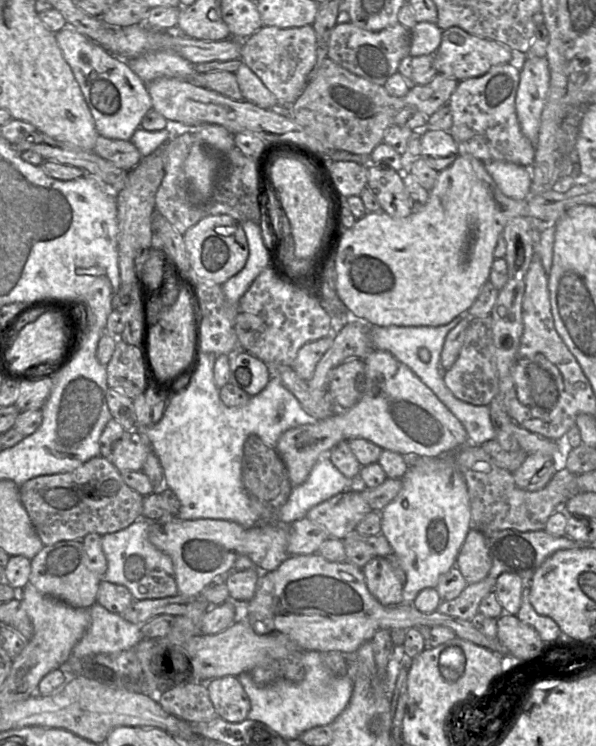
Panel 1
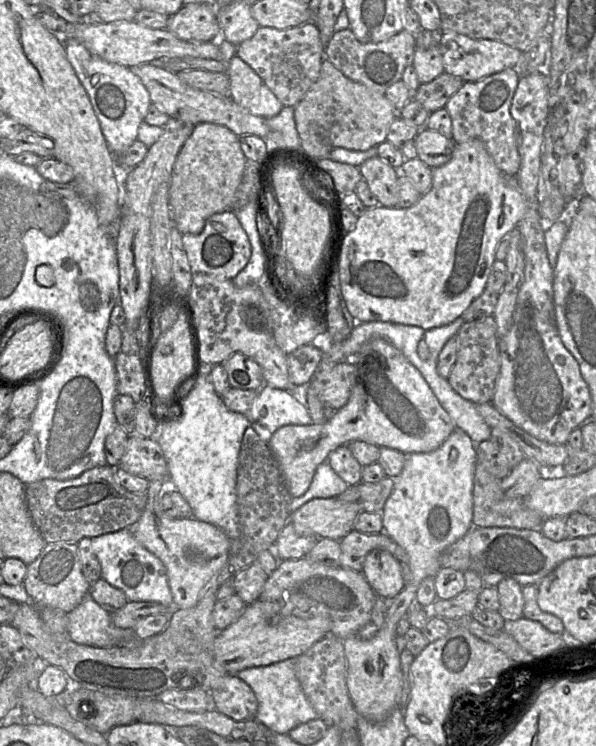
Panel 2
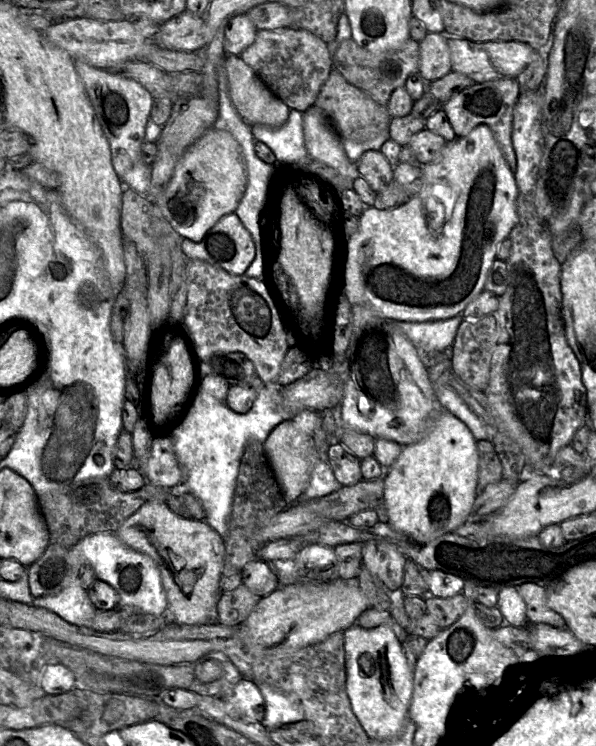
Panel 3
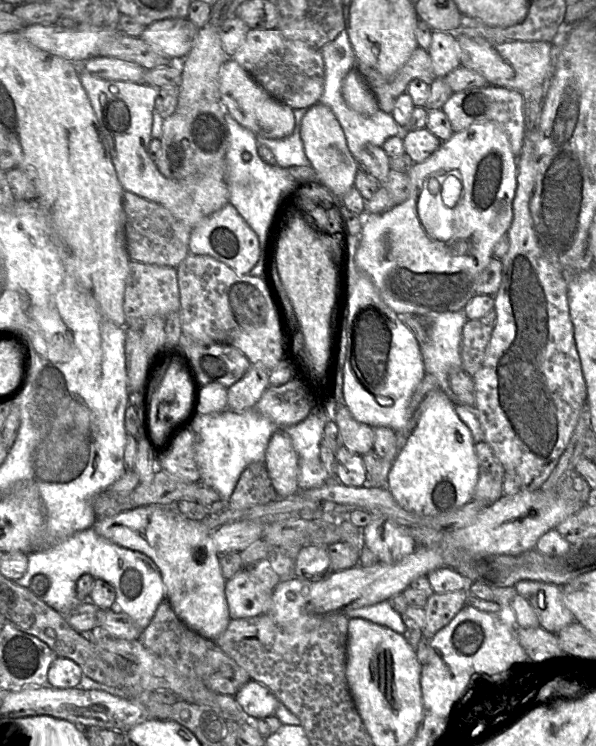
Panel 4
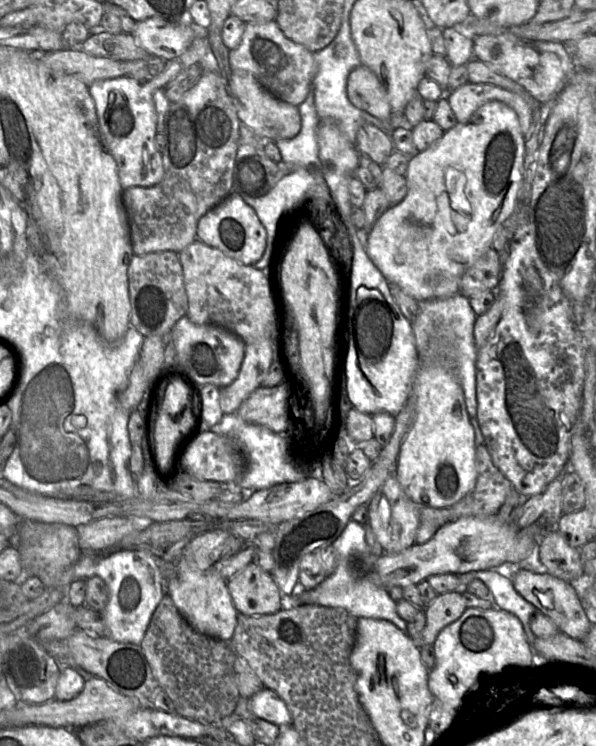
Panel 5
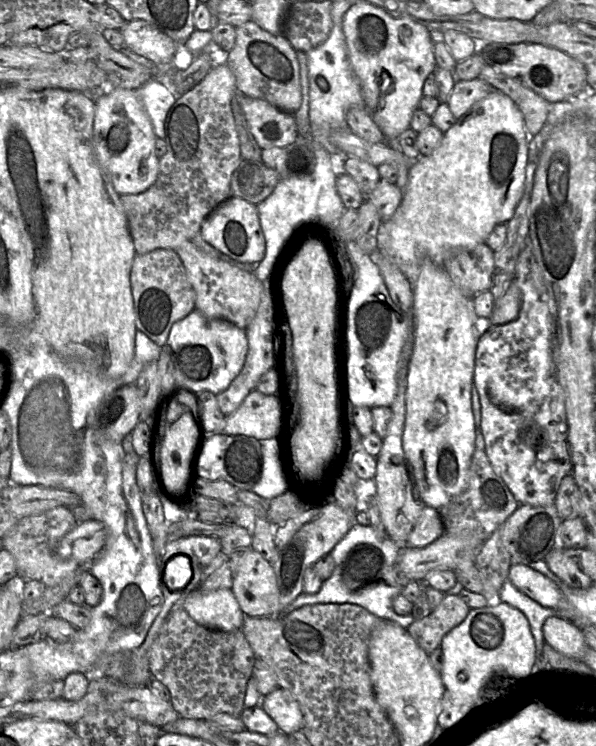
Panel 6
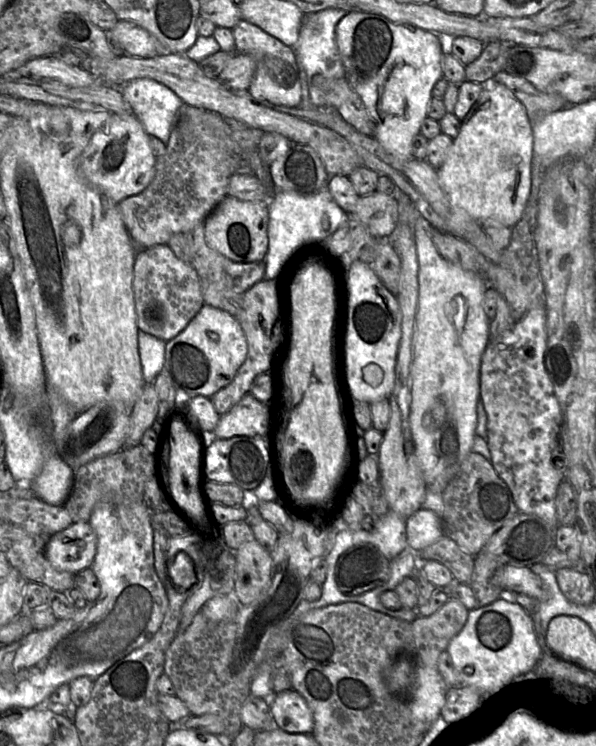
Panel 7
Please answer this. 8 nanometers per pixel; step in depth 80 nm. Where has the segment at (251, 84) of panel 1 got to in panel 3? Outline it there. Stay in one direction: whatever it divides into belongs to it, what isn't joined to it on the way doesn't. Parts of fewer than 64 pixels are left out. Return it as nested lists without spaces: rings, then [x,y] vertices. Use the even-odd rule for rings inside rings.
[[[226,55],[225,68],[230,99],[238,114],[246,123],[249,125],[264,124],[270,127],[280,127],[286,123],[290,108],[268,89],[239,55]]]

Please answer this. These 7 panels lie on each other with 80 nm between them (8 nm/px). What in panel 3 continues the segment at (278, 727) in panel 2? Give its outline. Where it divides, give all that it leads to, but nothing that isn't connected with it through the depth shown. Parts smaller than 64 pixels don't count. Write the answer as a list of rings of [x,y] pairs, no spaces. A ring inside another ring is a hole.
[[[255,683],[265,702],[265,715],[262,725],[268,730],[284,724],[297,723],[305,720],[305,714],[299,703],[266,683]]]

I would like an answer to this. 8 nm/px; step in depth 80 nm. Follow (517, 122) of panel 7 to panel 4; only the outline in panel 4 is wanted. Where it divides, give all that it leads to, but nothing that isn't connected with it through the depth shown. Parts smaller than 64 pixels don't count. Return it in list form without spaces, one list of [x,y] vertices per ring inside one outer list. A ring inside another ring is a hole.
[[[484,121],[474,123],[461,132],[453,132],[452,136],[448,140],[443,141],[426,160],[414,163],[407,171],[407,174],[410,180],[410,195],[406,201],[395,205],[384,213],[364,215],[362,232],[354,251],[354,262],[371,279],[382,300],[398,315],[409,313],[416,316],[428,316],[436,313],[463,310],[466,304],[475,296],[476,280],[494,256],[493,251],[496,244],[507,234],[512,223],[512,203],[517,189],[517,158],[511,150],[510,142],[503,128],[497,122]],[[448,176],[457,178],[462,186],[459,199],[452,205],[450,205],[448,186],[445,188],[445,181]],[[432,178],[440,180],[440,191],[436,195],[429,193],[428,184]]]

